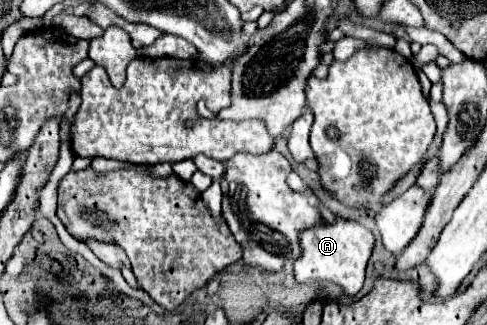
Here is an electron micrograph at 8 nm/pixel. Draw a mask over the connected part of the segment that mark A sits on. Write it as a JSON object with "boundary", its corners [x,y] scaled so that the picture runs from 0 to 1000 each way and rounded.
{"boundary":[[[700,665],[684,671],[688,683],[671,683],[663,695],[647,695],[634,708],[622,708],[614,720],[614,751],[618,751],[618,794],[606,800],[606,862],[626,874],[626,868],[688,868],[696,874],[713,905],[729,911],[741,898],[745,868],[749,868],[749,825],[762,794],[766,757],[770,757],[770,726],[762,708],[733,683],[717,683]]]}

